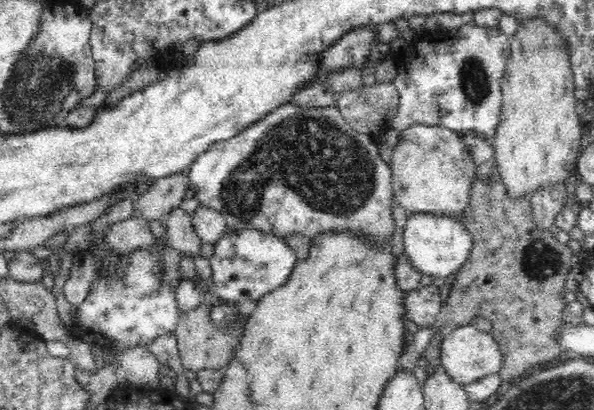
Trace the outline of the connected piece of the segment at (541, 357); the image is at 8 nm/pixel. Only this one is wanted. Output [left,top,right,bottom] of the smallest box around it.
[424,161,576,381]

